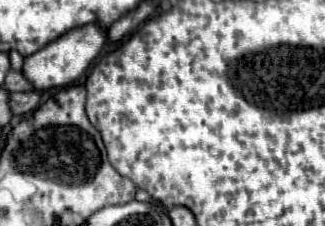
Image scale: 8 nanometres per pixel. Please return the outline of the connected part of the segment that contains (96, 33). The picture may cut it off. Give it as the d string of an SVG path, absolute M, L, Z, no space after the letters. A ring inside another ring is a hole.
M85 25L81 29L73 29L65 35L61 35L59 39L51 41L37 53L25 57L25 67L21 69L21 73L35 87L35 91L71 85L75 79L79 79L85 73L89 63L99 55L105 41L107 41L107 33L95 25Z

